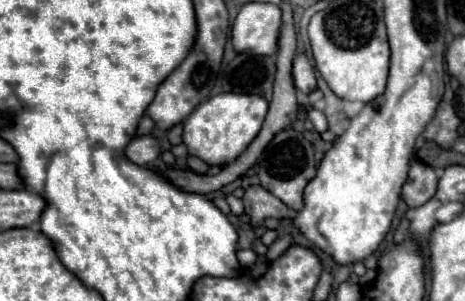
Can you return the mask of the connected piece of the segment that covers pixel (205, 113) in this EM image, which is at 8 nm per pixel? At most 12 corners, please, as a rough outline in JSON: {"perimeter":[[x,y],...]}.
{"perimeter":[[218,93],[182,123],[188,153],[228,165],[266,117],[260,95]]}

